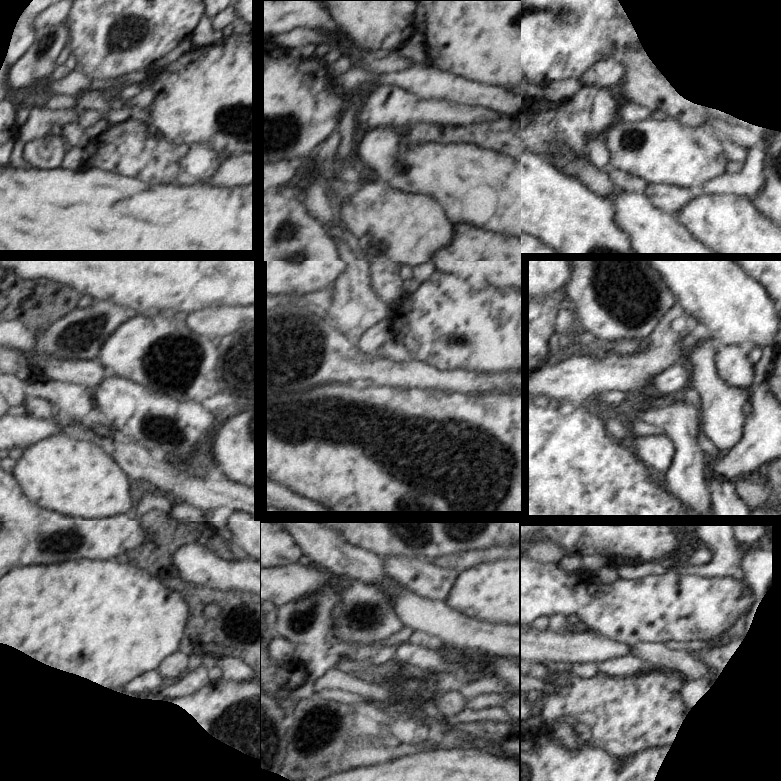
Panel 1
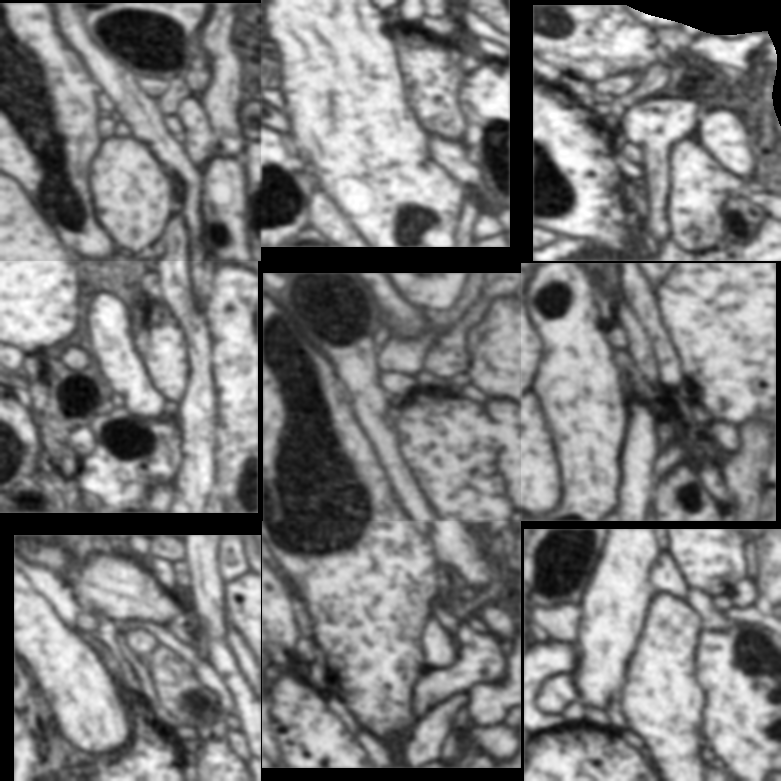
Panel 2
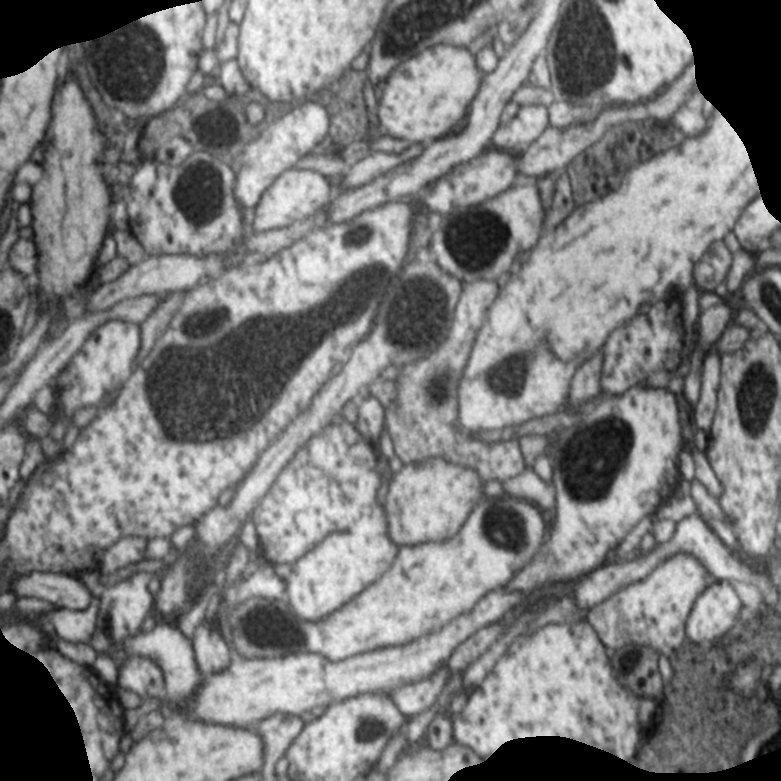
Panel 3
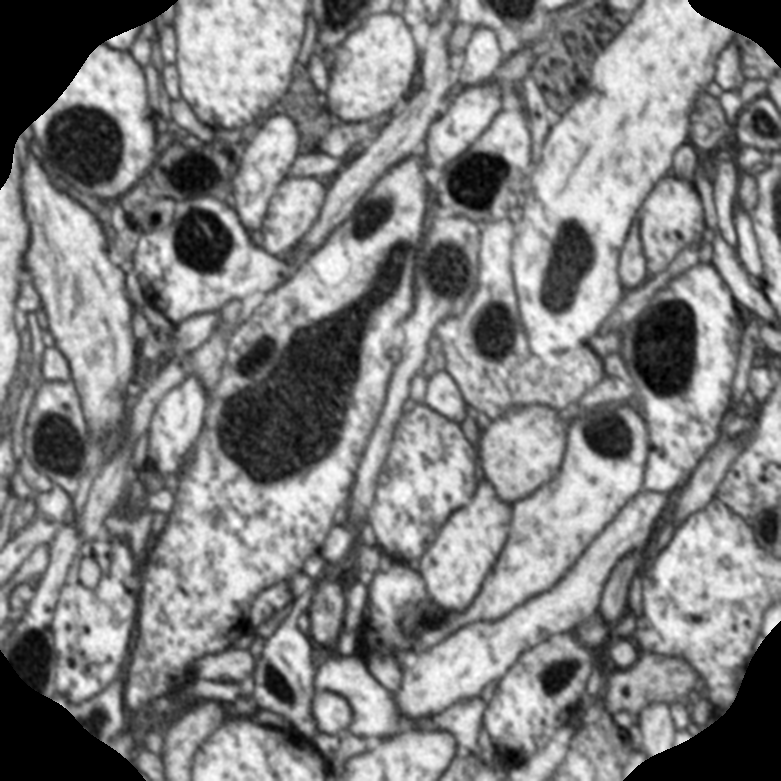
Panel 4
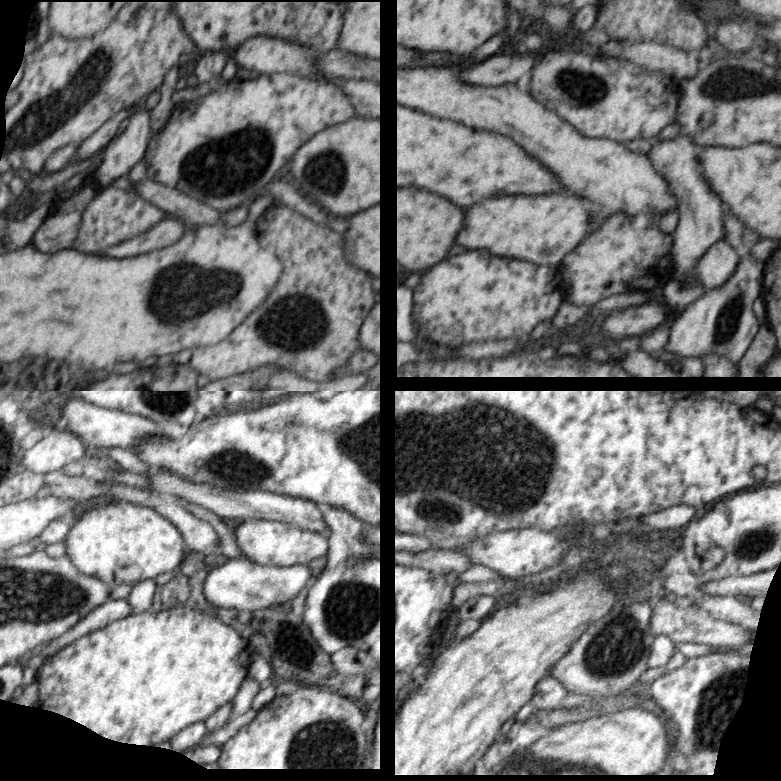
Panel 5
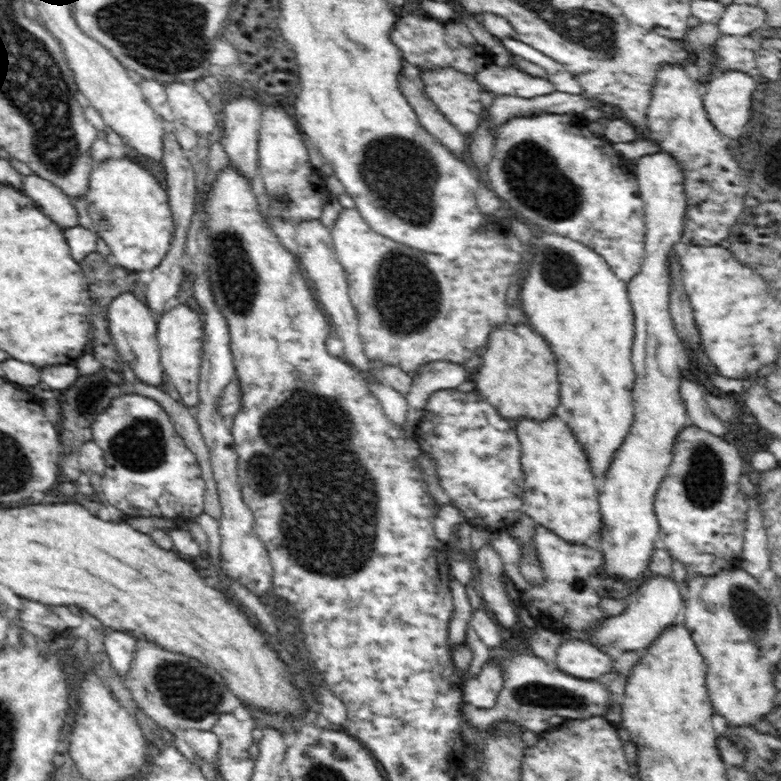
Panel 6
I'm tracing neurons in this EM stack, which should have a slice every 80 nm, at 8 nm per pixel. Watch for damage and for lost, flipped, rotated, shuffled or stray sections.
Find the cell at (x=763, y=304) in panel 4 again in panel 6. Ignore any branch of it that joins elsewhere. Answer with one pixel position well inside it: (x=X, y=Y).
(x=510, y=82)

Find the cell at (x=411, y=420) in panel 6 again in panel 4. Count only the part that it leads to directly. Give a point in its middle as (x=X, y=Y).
(x=443, y=397)

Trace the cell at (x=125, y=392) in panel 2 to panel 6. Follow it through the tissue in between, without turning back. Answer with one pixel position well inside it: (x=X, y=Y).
(x=133, y=326)

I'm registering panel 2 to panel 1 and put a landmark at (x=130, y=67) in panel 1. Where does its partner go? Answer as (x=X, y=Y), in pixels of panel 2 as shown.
(x=495, y=22)

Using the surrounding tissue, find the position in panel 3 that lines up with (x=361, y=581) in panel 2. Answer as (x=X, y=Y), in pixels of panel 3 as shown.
(x=147, y=457)

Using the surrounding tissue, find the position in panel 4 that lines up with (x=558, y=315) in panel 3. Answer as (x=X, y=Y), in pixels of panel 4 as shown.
(x=578, y=223)

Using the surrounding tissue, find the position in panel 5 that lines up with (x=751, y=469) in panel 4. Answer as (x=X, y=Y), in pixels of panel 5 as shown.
(x=294, y=32)

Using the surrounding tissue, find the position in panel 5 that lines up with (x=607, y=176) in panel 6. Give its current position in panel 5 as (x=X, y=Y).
(x=245, y=95)

